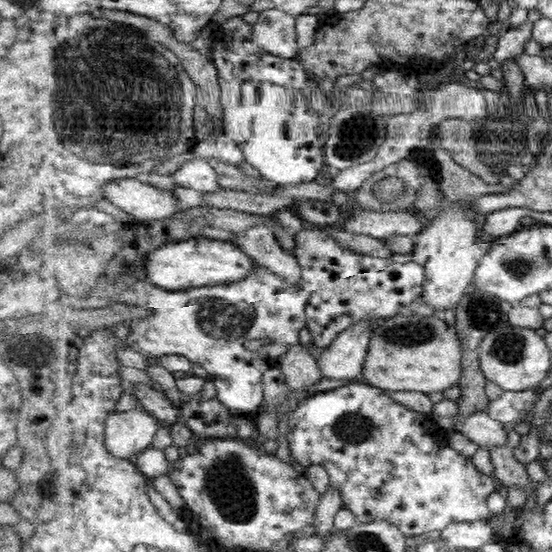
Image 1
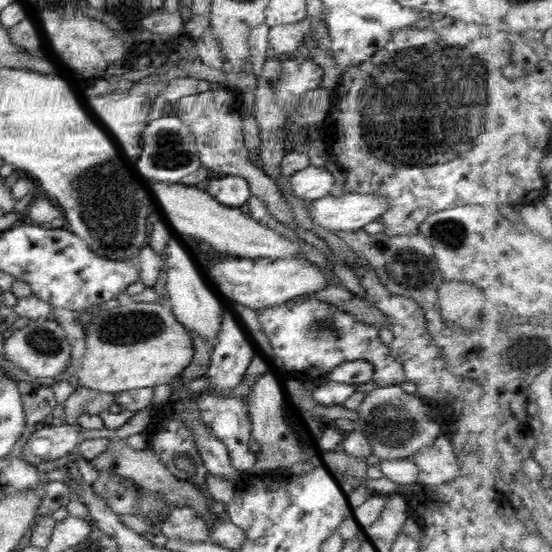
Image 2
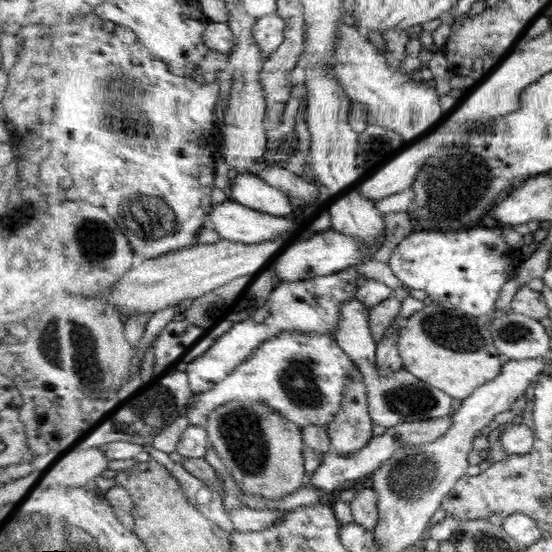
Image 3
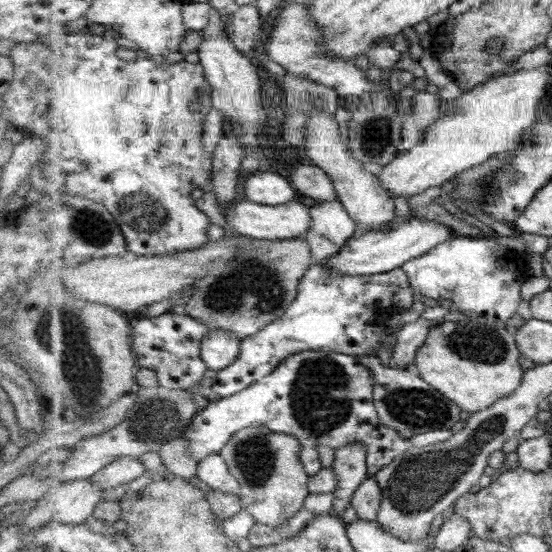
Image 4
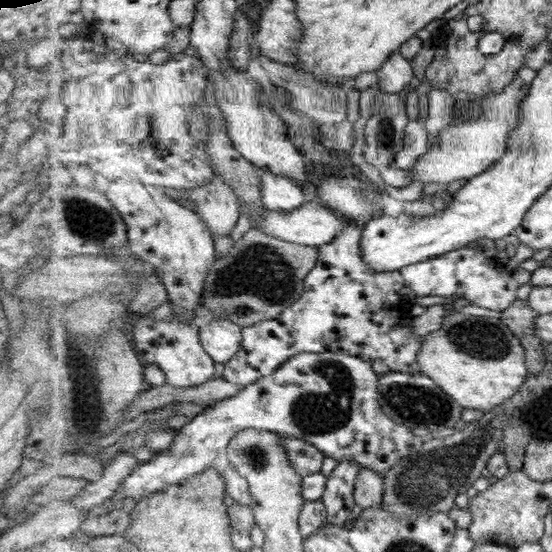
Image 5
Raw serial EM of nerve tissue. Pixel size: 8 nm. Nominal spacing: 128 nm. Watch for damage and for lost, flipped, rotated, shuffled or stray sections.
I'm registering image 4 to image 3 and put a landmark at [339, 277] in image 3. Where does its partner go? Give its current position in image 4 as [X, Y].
[354, 286]

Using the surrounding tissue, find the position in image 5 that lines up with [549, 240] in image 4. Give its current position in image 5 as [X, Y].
[547, 245]

